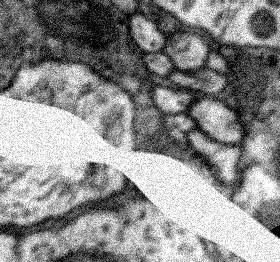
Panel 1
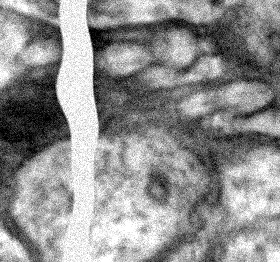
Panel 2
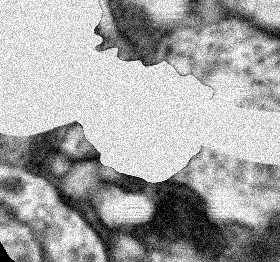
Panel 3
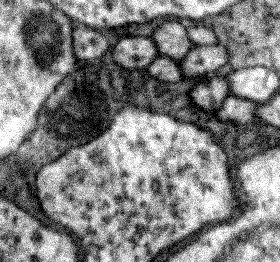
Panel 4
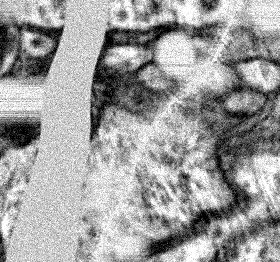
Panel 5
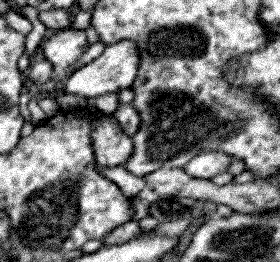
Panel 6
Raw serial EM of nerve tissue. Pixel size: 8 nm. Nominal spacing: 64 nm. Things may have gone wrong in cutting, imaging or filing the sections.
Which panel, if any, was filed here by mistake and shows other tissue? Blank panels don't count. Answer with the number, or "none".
6

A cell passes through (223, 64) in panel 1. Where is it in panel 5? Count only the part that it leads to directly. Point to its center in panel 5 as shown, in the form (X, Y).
(200, 43)

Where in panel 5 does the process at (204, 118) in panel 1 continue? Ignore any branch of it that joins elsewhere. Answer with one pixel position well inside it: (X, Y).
(266, 75)

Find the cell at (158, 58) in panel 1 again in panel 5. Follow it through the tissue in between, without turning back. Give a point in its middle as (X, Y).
(159, 78)

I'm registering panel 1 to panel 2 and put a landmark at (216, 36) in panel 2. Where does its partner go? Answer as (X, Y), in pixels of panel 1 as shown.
(239, 61)

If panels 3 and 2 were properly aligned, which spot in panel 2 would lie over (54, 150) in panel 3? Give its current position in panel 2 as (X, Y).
(224, 50)

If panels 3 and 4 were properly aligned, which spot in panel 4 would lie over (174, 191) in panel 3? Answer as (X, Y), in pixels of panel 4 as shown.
(108, 116)

